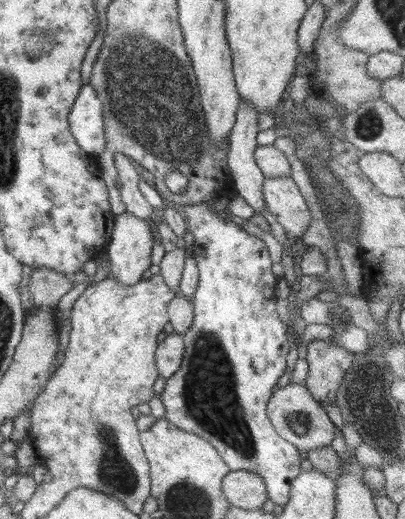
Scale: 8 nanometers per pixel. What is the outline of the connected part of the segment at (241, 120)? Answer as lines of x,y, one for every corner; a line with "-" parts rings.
241,101
241,105
239,105
236,111
236,123
228,137
230,146
227,156
227,163
234,181
233,193
234,195
241,196
252,207
255,214
260,214
263,209
266,209
263,199
263,182
266,177
262,174
254,160
254,153
258,146
258,113
249,103

